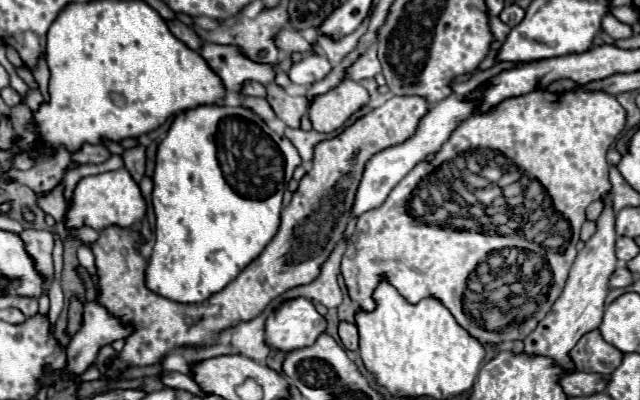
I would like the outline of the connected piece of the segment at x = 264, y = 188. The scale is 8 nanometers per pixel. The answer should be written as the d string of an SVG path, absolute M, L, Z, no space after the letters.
M204 104L204 106L196 106L196 108L176 114L166 138L158 146L156 170L154 170L154 178L152 178L154 180L152 204L154 204L154 212L156 212L156 242L154 242L154 250L152 250L152 256L148 258L148 268L146 268L148 288L168 300L182 302L182 304L202 304L212 294L226 288L264 250L264 246L276 234L276 230L280 226L282 194L298 164L300 164L300 156L298 156L298 150L294 148L294 144L286 136L276 134L256 112L252 112L246 106L216 106L216 104L208 106L208 104Z

